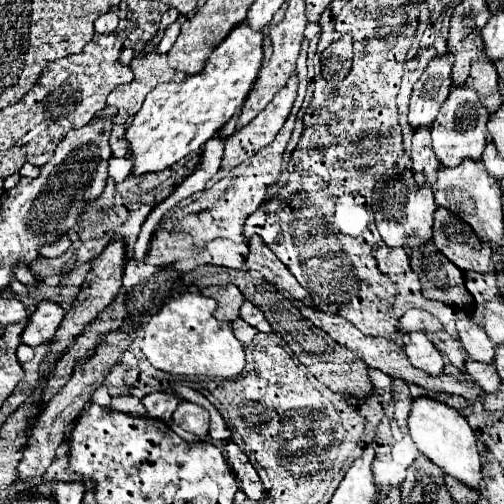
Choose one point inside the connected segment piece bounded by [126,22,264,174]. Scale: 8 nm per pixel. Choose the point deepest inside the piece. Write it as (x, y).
(175, 120)

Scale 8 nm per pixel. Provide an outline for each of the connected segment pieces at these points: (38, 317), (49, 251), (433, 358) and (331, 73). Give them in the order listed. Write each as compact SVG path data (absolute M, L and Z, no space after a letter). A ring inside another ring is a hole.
M52 300L38 302L34 314L30 316L30 324L22 332L22 342L28 346L38 346L48 342L54 336L64 316L66 316L66 310L62 308L62 304Z
M64 238L64 240L60 240L58 244L46 244L46 248L42 248L42 256L46 256L46 258L58 258L58 256L62 256L70 246L72 246L70 238Z
M416 332L410 334L404 346L404 352L410 360L410 364L430 376L438 376L442 374L442 354L436 350L436 346L426 338L426 334Z
M344 34L340 40L332 42L320 54L320 62L322 62L322 76L326 80L340 82L350 72L352 66L352 36Z

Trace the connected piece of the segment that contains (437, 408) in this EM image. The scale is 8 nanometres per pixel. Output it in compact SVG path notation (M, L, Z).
M426 396L414 398L410 418L408 418L408 430L418 446L418 450L430 458L438 468L442 468L448 476L456 478L464 486L472 490L482 488L482 462L480 452L476 446L476 432L468 426L468 422L450 406L440 404L436 400L430 400Z

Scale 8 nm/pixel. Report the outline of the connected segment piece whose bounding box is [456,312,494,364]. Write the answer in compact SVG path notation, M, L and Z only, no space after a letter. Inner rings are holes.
M460 312L458 320L456 320L458 332L460 332L460 340L466 348L466 352L482 364L494 364L494 344L488 340L488 336L484 334L484 328L478 326L468 314Z

